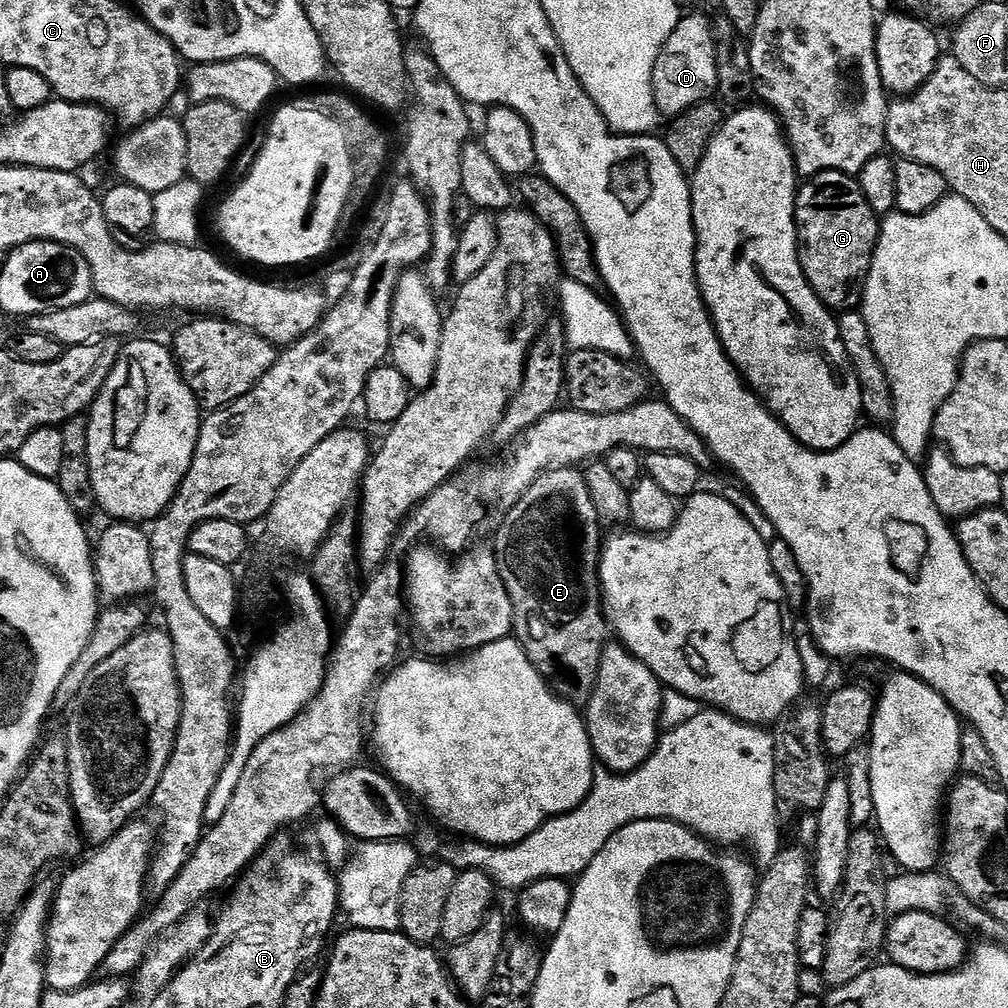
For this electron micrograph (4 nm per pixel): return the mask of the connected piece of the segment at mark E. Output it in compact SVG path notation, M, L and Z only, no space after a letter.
M579 467L551 468L549 472L543 472L541 476L526 490L511 510L503 513L500 529L496 532L496 565L498 574L502 574L502 582L510 594L510 602L514 606L514 638L524 648L524 652L530 658L530 662L540 672L540 675L548 681L548 687L561 696L567 704L586 706L590 702L590 694L594 694L594 682L598 682L598 666L604 653L606 637L610 629L605 621L602 611L602 593L600 591L600 553L602 551L602 535L600 528L602 522L594 510L594 502L590 502L590 490L586 486L586 478Z

